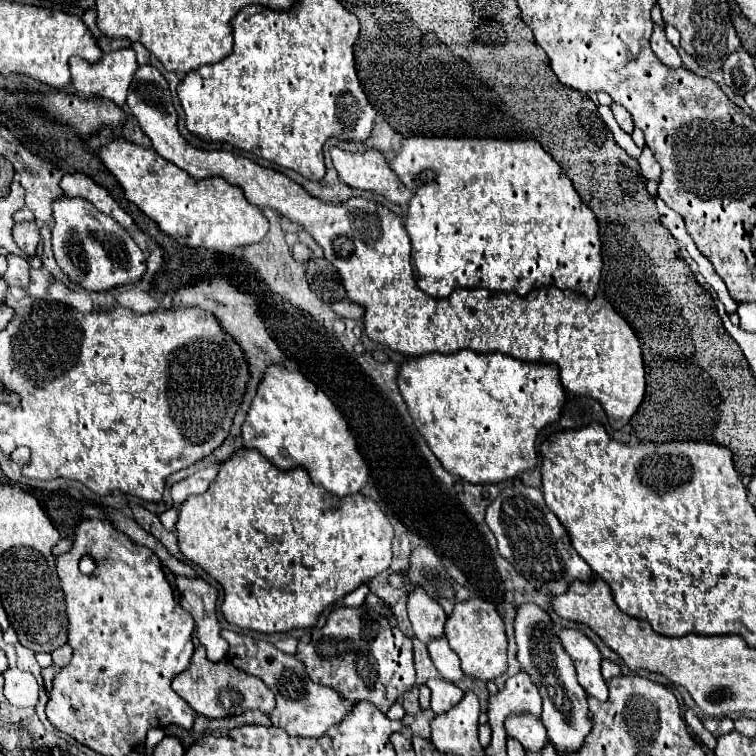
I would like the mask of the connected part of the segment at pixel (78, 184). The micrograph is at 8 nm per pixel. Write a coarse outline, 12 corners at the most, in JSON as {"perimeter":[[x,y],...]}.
{"perimeter":[[66,174],[60,188],[68,198],[84,198],[122,228],[132,218],[108,190],[86,174]]}

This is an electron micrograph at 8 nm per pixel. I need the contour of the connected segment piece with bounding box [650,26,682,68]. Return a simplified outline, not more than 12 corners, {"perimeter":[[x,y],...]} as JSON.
{"perimeter":[[654,26],[650,44],[656,58],[668,68],[680,68],[676,48],[660,26]]}

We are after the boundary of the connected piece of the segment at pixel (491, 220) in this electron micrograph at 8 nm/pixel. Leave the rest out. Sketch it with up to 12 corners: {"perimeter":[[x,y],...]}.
{"perimeter":[[410,136],[418,286],[594,298],[594,212],[536,140]]}

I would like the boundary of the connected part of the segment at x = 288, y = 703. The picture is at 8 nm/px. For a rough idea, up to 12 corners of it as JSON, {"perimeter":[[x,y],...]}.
{"perimeter":[[222,630],[226,660],[276,694],[274,726],[318,738],[354,706],[274,644]]}

